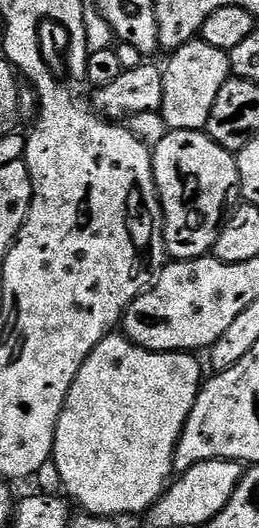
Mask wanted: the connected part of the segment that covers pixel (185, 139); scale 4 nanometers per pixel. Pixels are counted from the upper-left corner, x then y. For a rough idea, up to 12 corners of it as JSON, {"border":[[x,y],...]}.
{"border":[[207,131],[152,149],[172,260],[209,255],[240,196]]}

